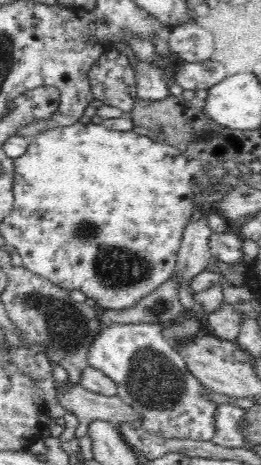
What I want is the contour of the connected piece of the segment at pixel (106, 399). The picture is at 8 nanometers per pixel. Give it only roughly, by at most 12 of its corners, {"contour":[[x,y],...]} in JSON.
{"contour":[[80,383],[56,391],[78,419],[74,437],[87,435],[95,419],[141,421],[118,395],[90,391]]}

